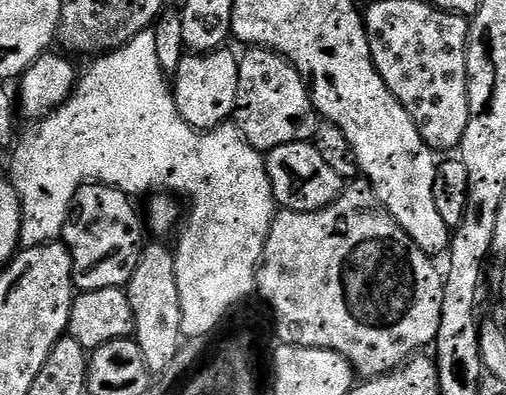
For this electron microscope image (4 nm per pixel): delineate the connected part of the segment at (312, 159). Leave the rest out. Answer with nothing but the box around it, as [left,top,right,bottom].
[265,142,343,212]

